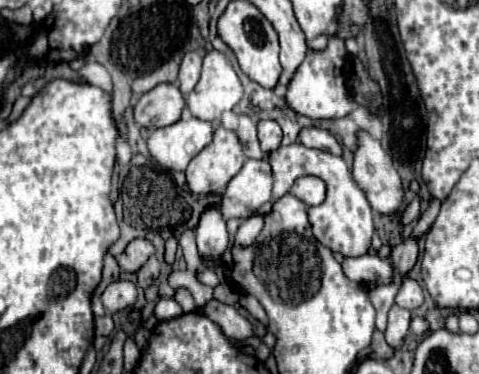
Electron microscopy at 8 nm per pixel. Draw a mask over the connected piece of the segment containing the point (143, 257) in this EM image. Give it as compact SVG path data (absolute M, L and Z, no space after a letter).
M135 238L129 242L125 252L121 256L117 256L117 262L119 262L121 270L137 272L151 254L155 254L153 242L149 238Z

